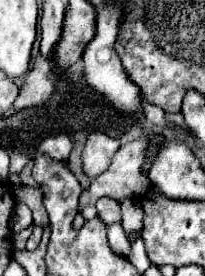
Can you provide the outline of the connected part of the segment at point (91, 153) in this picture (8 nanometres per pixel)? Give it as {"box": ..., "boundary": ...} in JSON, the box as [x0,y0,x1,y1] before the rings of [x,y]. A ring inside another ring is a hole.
{"box":[82,132,120,178],"boundary":[[[94,132],[88,136],[86,152],[82,156],[82,170],[88,178],[96,178],[100,172],[104,172],[110,166],[112,156],[120,148],[120,142],[114,138],[108,138],[104,132]]]}

